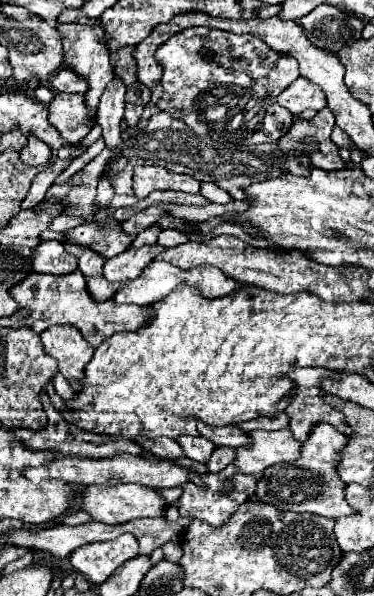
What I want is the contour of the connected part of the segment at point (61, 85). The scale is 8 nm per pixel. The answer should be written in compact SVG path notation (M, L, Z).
M59 69L59 73L55 73L55 77L51 77L51 81L47 81L47 85L53 91L67 91L67 93L85 93L87 91L87 81L77 77L71 69Z

